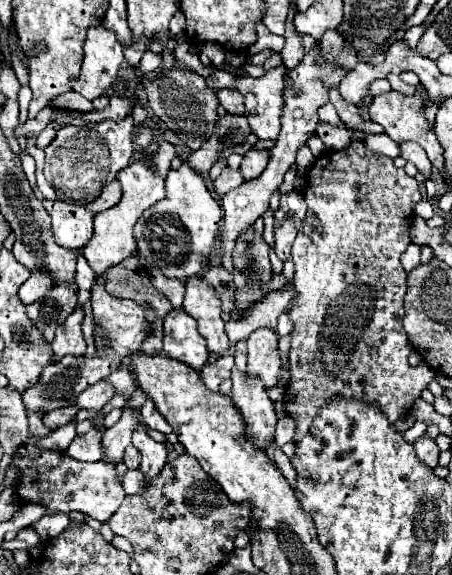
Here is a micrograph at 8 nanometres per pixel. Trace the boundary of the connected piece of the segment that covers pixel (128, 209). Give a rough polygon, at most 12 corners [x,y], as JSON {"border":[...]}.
{"border":[[176,148],[118,172],[122,200],[96,214],[82,254],[96,276],[136,254],[134,224],[166,196]]}

